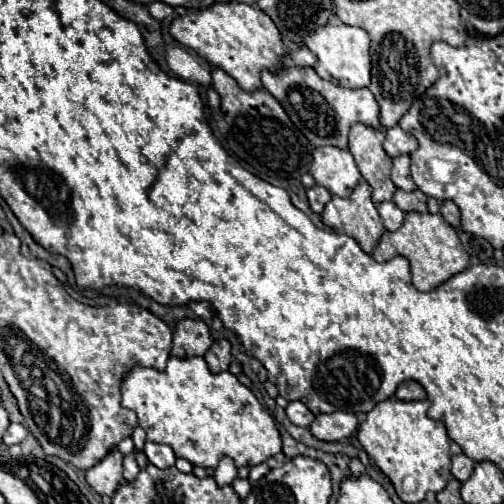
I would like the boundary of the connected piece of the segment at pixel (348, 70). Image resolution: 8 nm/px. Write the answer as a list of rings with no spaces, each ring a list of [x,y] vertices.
[[[331,21],[325,27],[319,27],[313,35],[305,39],[305,45],[315,53],[317,65],[313,67],[319,77],[325,81],[343,85],[343,87],[369,87],[369,71],[371,71],[371,57],[369,57],[369,35],[361,27],[351,27]]]

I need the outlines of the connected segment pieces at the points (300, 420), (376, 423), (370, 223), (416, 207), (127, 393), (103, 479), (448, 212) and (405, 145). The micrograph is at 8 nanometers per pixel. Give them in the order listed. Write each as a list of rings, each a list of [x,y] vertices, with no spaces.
[[[291,401],[285,411],[287,411],[287,417],[291,419],[291,423],[295,423],[299,427],[309,427],[311,421],[315,421],[315,415],[301,401]]]
[[[387,399],[379,405],[375,405],[373,411],[367,413],[367,419],[359,425],[357,437],[363,445],[363,449],[369,453],[369,457],[377,463],[377,467],[391,479],[397,495],[405,503],[419,503],[427,497],[427,493],[439,493],[445,489],[445,485],[451,479],[451,453],[449,453],[449,437],[445,425],[441,421],[433,421],[427,417],[431,401],[399,401],[399,399]]]
[[[365,179],[359,181],[349,197],[333,197],[323,215],[323,223],[335,231],[353,237],[365,253],[371,253],[383,235],[383,221],[371,201],[371,187]]]
[[[401,189],[395,191],[395,197],[393,201],[397,203],[397,207],[405,213],[409,211],[417,211],[417,213],[427,213],[427,197],[421,193],[421,191],[411,191],[411,193],[405,193]]]
[[[171,357],[165,371],[155,371],[137,365],[123,381],[121,395],[121,405],[137,413],[139,425],[145,429],[149,441],[169,445],[177,457],[183,457],[193,465],[215,469],[221,457],[231,457],[235,461],[235,467],[253,467],[281,451],[281,437],[275,427],[275,421],[257,401],[257,397],[245,385],[241,385],[237,377],[229,371],[213,375],[203,357]]]
[[[113,449],[103,461],[99,461],[95,467],[91,467],[85,473],[85,479],[91,485],[91,489],[97,491],[99,495],[113,497],[115,491],[119,489],[119,485],[125,483],[125,479],[123,479],[123,455],[117,449]]]
[[[443,201],[441,203],[441,215],[445,217],[445,221],[451,225],[451,227],[457,227],[459,225],[459,207],[453,203],[453,201]]]
[[[399,125],[387,129],[387,137],[385,137],[385,143],[383,143],[387,155],[391,155],[391,157],[409,155],[409,153],[413,153],[413,151],[417,149],[417,145],[419,145],[419,143],[415,141],[415,137],[411,137],[411,135],[409,135],[407,131],[403,131]]]

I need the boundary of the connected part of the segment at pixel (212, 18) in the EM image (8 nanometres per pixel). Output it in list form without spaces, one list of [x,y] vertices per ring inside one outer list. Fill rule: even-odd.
[[[229,1],[217,3],[195,15],[177,17],[171,25],[171,35],[185,47],[193,49],[201,59],[231,75],[243,91],[261,89],[261,71],[281,71],[281,61],[287,49],[281,43],[279,31],[269,15],[259,7]]]

